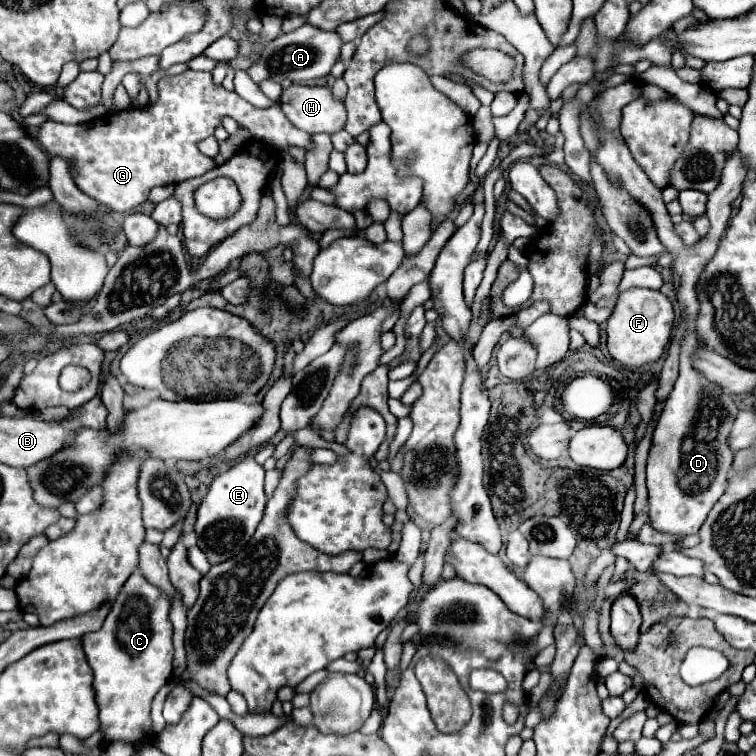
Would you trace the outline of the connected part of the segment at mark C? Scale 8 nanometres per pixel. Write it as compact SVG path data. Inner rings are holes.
M134 572L112 602L100 630L84 636L84 652L94 670L94 694L100 708L104 744L122 740L138 746L152 736L150 704L156 692L172 676L172 622L168 620L170 598Z

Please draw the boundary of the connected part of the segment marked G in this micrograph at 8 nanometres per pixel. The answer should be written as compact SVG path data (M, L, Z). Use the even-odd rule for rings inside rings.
M192 70L162 78L158 82L158 100L146 108L106 112L86 124L60 124L50 120L40 126L38 144L50 156L72 160L74 180L84 194L112 212L128 212L146 202L154 186L178 184L213 169L214 160L198 150L198 142L212 136L224 116L234 118L254 140L274 140L278 148L285 151L288 146L304 146L304 138L296 134L296 127L284 116L280 106L256 108L236 92L214 84L210 72Z

